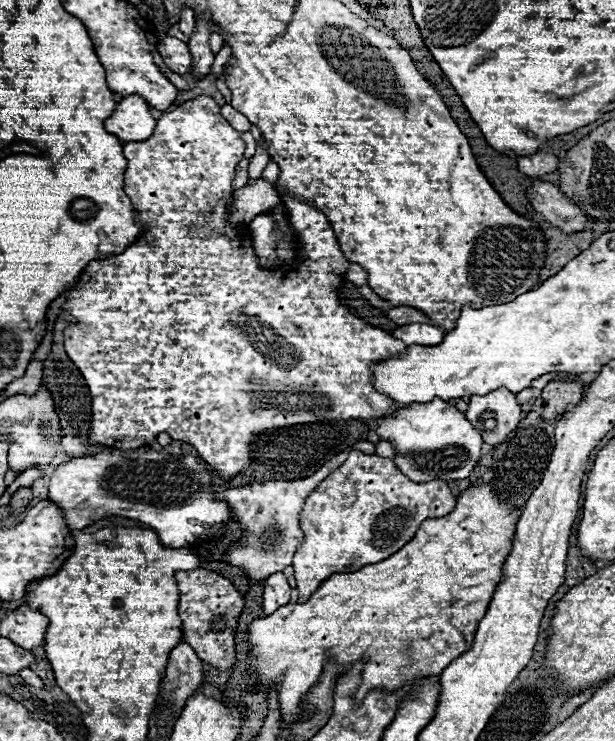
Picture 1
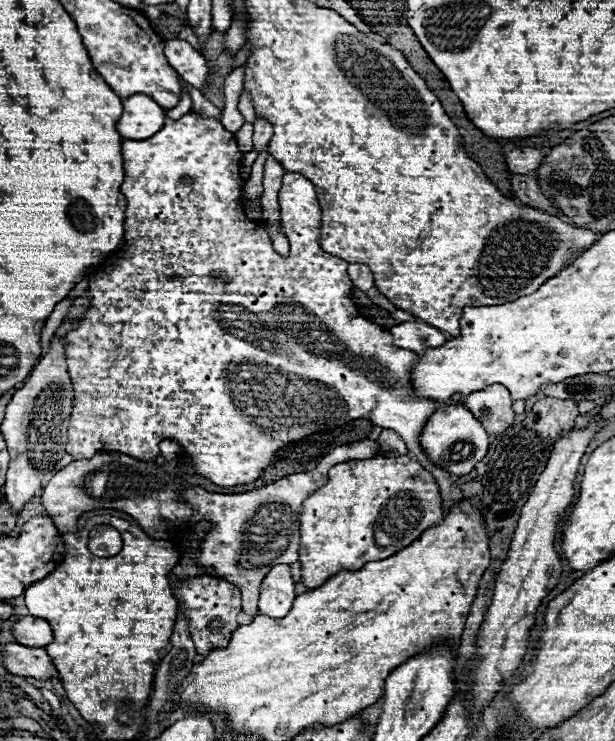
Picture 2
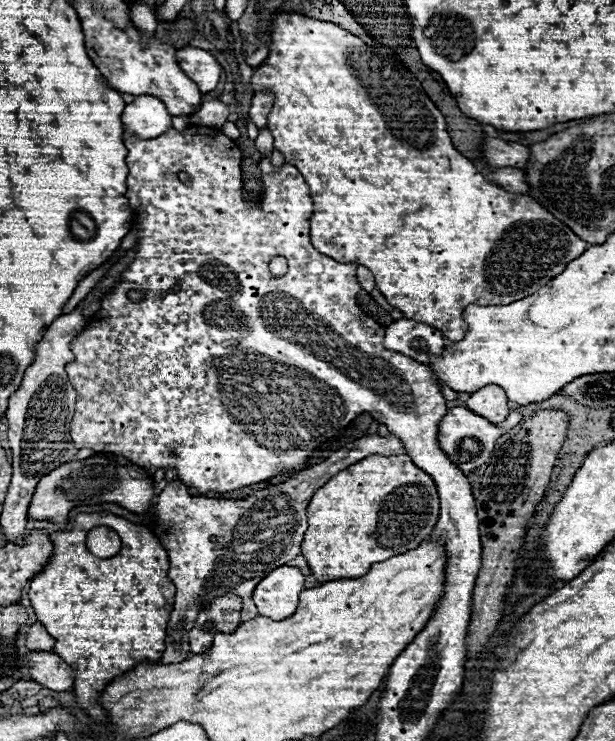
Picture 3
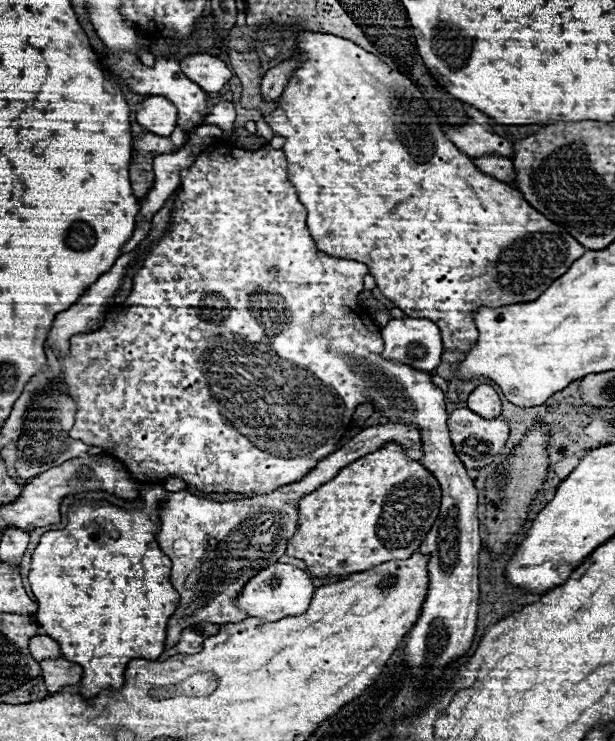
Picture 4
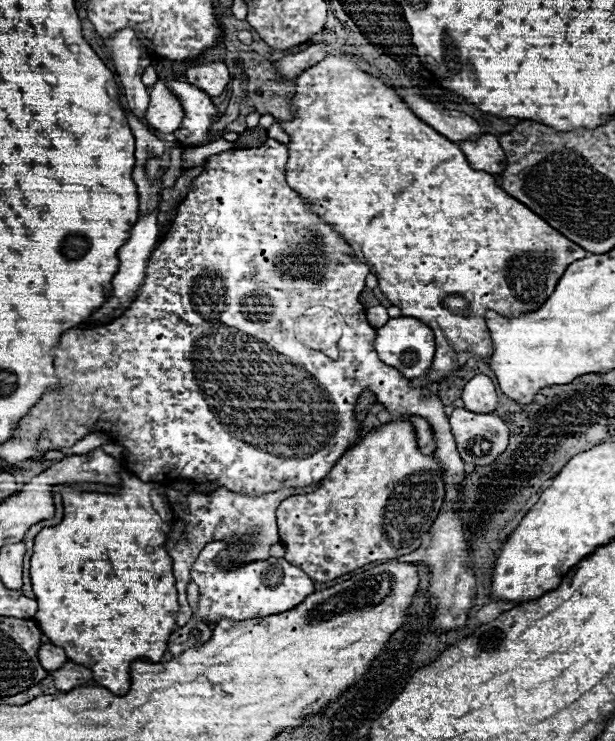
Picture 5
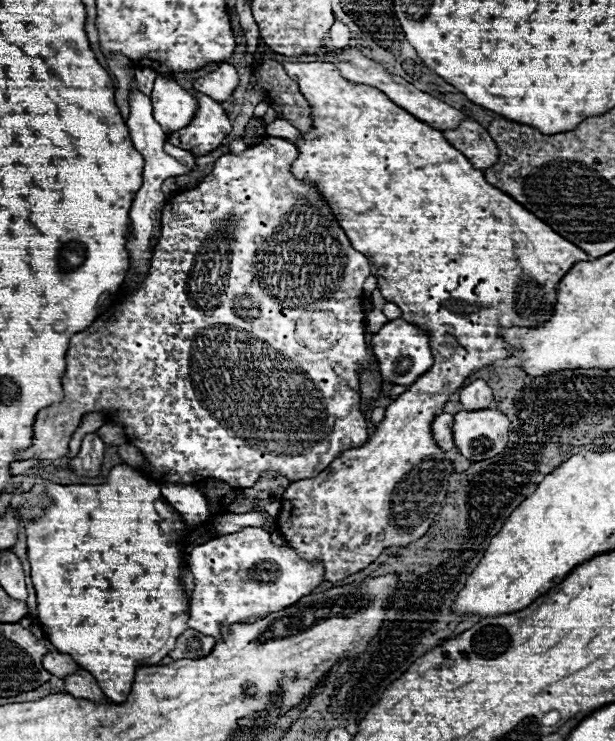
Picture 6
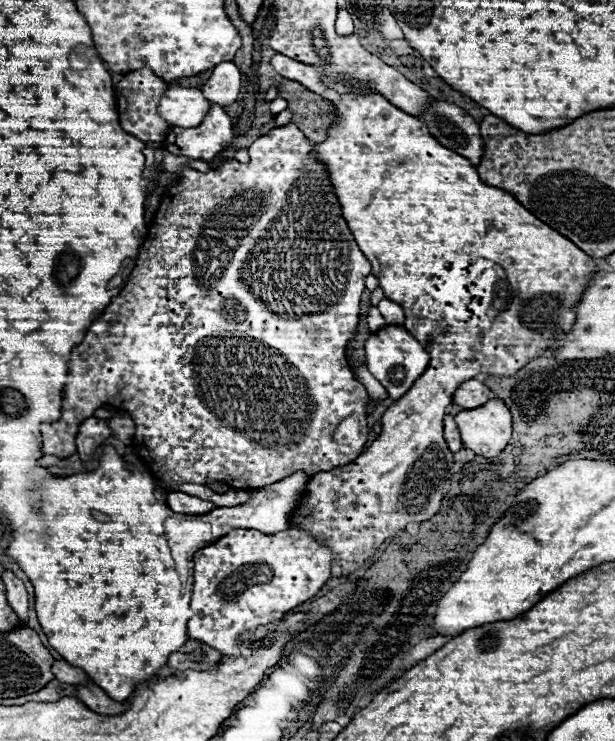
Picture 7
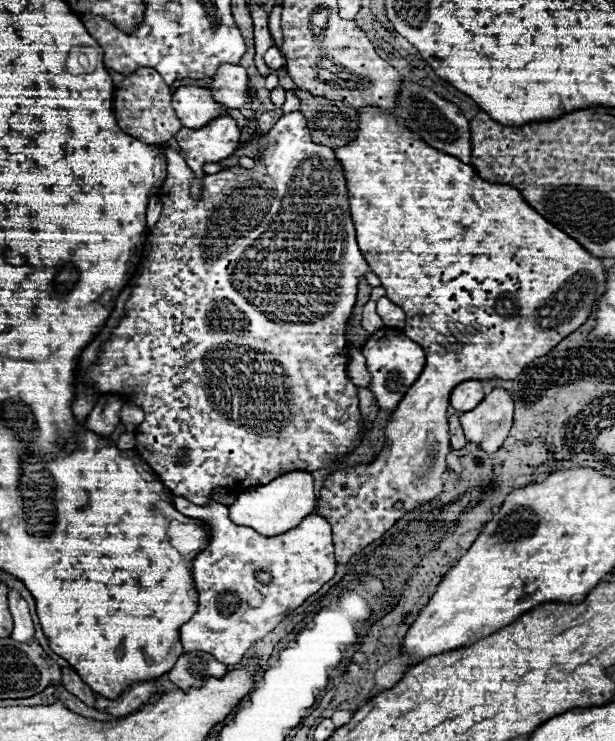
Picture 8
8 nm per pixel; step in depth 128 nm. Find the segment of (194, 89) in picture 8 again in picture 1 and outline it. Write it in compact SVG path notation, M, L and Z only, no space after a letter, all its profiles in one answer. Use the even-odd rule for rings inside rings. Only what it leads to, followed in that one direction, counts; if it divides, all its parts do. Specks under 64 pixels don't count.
M126 96L118 102L114 114L106 118L104 126L122 142L140 142L150 138L156 120L150 114L150 106L140 96Z

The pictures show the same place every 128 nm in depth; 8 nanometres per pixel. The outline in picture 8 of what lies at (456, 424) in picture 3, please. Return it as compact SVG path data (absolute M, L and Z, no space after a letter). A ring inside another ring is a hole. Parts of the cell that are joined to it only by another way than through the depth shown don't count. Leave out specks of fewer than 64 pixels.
M494 388L474 410L460 414L466 440L494 454L510 434L514 402L502 388Z

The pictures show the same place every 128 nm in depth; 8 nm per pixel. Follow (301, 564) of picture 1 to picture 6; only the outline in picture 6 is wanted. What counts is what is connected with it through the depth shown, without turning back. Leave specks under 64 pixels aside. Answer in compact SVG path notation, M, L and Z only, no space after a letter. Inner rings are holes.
M284 62L284 70L290 74L290 78L294 78L304 94L304 98L310 102L312 108L312 130L300 134L300 140L296 140L296 148L298 148L298 158L292 162L292 174L300 180L304 180L306 184L312 182L312 186L322 192L322 198L330 204L330 210L334 214L334 218L338 220L340 228L346 232L346 236L350 238L352 246L362 252L372 266L374 276L378 278L378 288L382 290L382 296L396 304L402 310L402 318L420 326L422 330L428 332L430 336L430 346L432 346L432 354L434 354L434 364L428 368L426 374L422 374L408 392L400 394L388 408L386 408L386 416L384 420L376 426L374 434L358 448L350 448L346 452L342 452L322 474L318 474L314 480L302 480L302 482L292 482L288 486L288 490L282 496L282 508L280 514L276 516L276 528L280 528L284 540L298 550L298 556L308 560L308 562L324 562L324 580L328 582L336 582L336 580L344 580L346 576L360 572L362 568L366 568L368 564L372 564L386 548L390 546L408 546L416 540L420 540L426 530L432 526L432 518L440 512L440 506L444 502L446 496L446 484L452 472L452 462L448 458L442 458L444 452L436 446L436 442L430 436L430 422L436 416L436 410L440 406L444 406L450 398L450 394L454 394L464 380L488 366L494 364L496 360L504 360L510 356L510 346L506 342L502 342L500 338L500 328L510 328L510 326L540 326L544 324L550 314L552 314L552 306L556 302L556 286L558 282L566 276L566 272L580 260L590 260L590 256L580 250L578 246L574 246L572 242L566 242L560 234L554 234L554 230L550 230L550 226L546 226L540 218L534 218L534 214L530 214L524 206L518 206L518 202L514 202L514 198L510 198L508 194L502 194L502 190L490 186L484 178L484 172L474 170L472 164L468 162L468 158L464 154L460 154L460 150L454 150L454 146L450 146L450 142L446 142L444 134L440 130L434 130L430 126L426 126L424 122L418 122L418 118L414 118L412 114L406 114L406 110L402 110L400 106L394 106L394 102L390 102L390 98L386 98L386 94L382 94L380 90L374 90L374 86L362 86L362 84L354 84L348 82L346 78L340 76L340 70L330 64L330 62ZM452 302L466 302L464 310L454 310Z

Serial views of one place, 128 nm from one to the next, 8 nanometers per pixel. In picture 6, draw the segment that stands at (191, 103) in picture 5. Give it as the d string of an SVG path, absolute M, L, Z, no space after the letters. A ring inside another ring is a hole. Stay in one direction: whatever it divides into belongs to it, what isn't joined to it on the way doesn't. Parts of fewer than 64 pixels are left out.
M194 92L194 98L198 102L194 118L186 128L172 132L168 142L192 152L194 156L204 156L224 144L232 124L216 100L200 92Z

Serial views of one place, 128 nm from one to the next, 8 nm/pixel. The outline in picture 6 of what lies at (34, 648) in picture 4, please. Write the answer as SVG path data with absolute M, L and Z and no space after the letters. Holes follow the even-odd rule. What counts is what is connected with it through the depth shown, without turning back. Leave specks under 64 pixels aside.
M48 652L44 658L42 658L42 664L46 666L46 670L58 678L64 678L66 674L74 674L74 670L78 670L78 664L68 656L68 654L62 654L62 652Z

